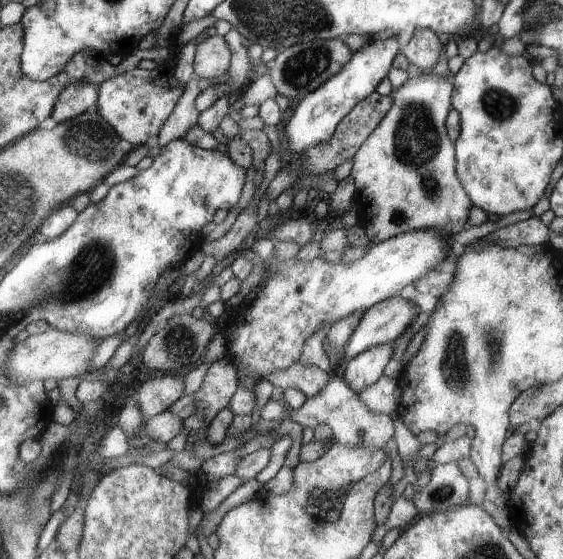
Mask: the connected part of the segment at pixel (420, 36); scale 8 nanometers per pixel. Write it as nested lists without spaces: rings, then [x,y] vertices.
[[[418,29],[405,41],[402,53],[409,63],[427,73],[438,63],[444,40],[432,29]]]

